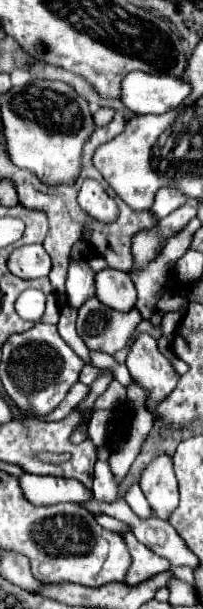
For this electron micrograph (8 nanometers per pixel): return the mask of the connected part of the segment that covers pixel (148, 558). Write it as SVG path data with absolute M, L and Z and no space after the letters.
M121 532L123 540L125 540L125 546L131 554L131 566L125 574L125 580L123 584L129 584L129 586L135 586L139 582L145 582L149 580L151 576L163 572L163 570L169 570L169 562L157 554L153 554L147 546L143 546L139 540L135 540L133 532Z

